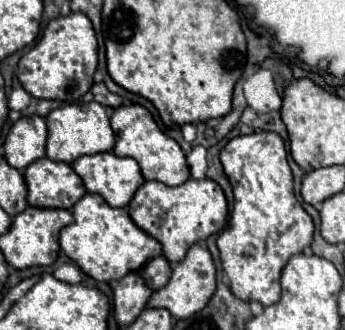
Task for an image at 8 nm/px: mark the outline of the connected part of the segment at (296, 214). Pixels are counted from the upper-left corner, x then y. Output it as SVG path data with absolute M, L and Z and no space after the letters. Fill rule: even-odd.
M253 132L249 136L237 136L227 142L227 146L219 154L223 170L233 188L233 212L227 228L217 238L217 248L221 252L221 264L225 274L229 276L231 292L241 300L257 300L263 306L271 306L281 298L279 276L287 260L299 254L313 240L313 220L301 208L293 194L293 176L287 164L285 142L275 132Z

